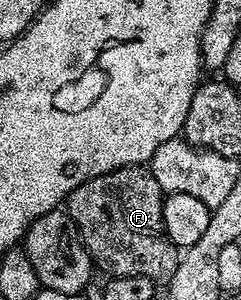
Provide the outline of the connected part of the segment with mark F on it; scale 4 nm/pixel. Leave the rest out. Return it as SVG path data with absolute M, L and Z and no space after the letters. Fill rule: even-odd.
M124 166L121 170L112 170L109 174L96 174L90 180L74 188L66 199L66 214L80 229L79 241L97 271L105 270L105 275L121 278L122 276L146 276L157 284L167 283L176 265L180 262L178 248L168 238L162 220L162 208L166 195L160 189L158 180L140 166Z

